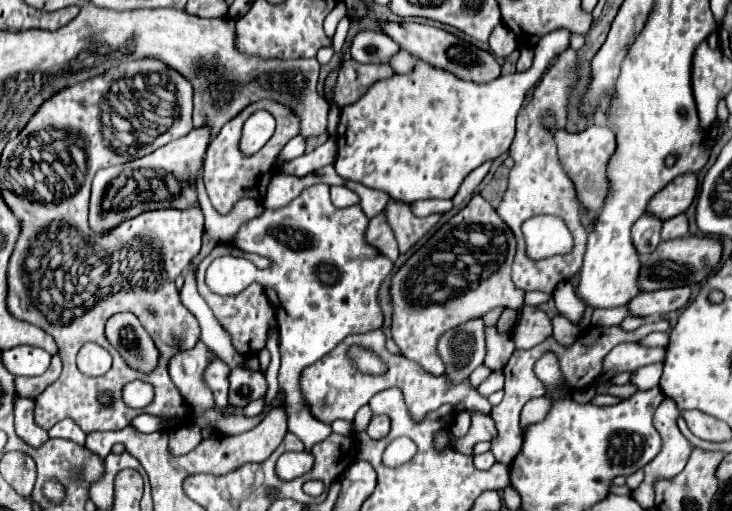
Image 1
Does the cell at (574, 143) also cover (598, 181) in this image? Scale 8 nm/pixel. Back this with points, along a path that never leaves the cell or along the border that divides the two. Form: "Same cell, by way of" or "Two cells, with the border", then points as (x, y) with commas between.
Same cell, by way of (589, 158)

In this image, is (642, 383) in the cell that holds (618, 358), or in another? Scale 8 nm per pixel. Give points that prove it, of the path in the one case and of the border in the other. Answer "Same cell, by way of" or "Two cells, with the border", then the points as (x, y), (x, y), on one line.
Two cells, with the border (634, 373), (636, 370), (638, 370), (638, 368), (642, 368), (642, 366), (648, 366), (648, 364), (655, 364), (656, 362), (661, 362), (664, 360)

